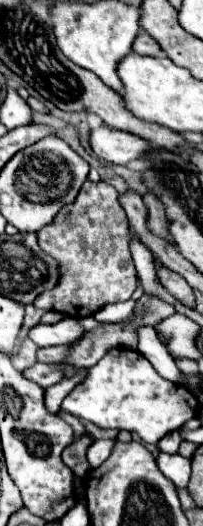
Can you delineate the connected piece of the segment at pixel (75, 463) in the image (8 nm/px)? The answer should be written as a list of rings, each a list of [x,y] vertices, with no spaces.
[[[82,436],[82,438],[78,438],[76,442],[72,442],[72,444],[62,452],[64,464],[66,464],[74,474],[78,474],[80,478],[84,478],[84,474],[90,470],[90,464],[88,464],[88,460],[86,460],[86,450],[88,450],[90,444],[92,444],[92,438],[90,438],[90,436]]]

